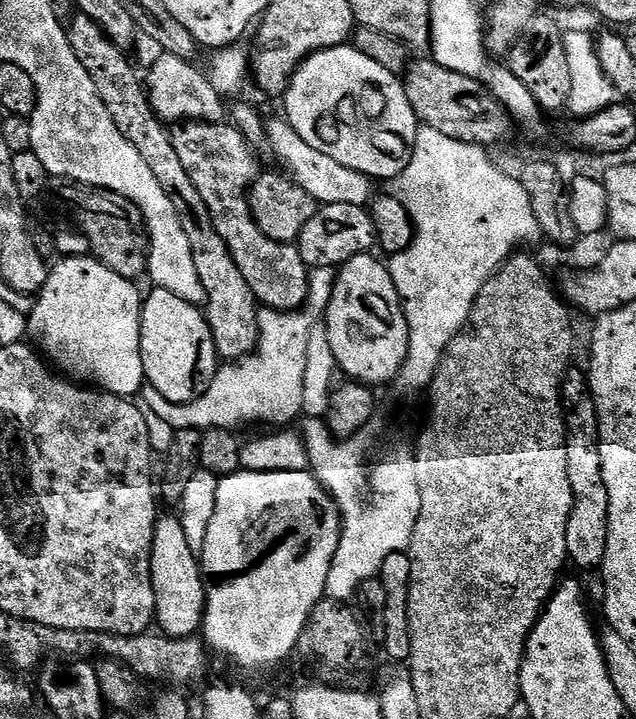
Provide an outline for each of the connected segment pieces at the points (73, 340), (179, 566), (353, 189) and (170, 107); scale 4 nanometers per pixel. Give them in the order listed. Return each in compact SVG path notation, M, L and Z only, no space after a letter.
M91 255L69 256L57 261L57 264L51 265L46 286L35 297L36 305L27 317L27 335L36 339L35 347L61 373L85 385L113 392L115 396L135 397L135 392L137 395L146 383L140 349L142 292L136 289L137 285L133 281L122 278L122 274L110 270Z
M161 515L156 521L156 537L152 543L152 581L156 599L155 623L165 636L187 638L201 631L204 607L208 604L206 577L198 553L190 550L186 530L182 530L179 515Z
M287 118L267 121L267 147L281 160L283 171L306 190L316 200L317 205L345 204L346 206L368 206L374 199L374 181L371 176L358 174L358 170L350 170L350 166L342 166L342 162L334 162L334 158L322 154L322 150L314 150L310 142L302 139L302 134L290 126Z
M160 52L153 62L152 69L146 72L146 87L148 101L153 110L165 122L187 122L189 120L204 120L208 124L222 124L226 120L226 104L220 97L220 92L208 81L204 72L199 72L191 60L183 60L169 52Z

